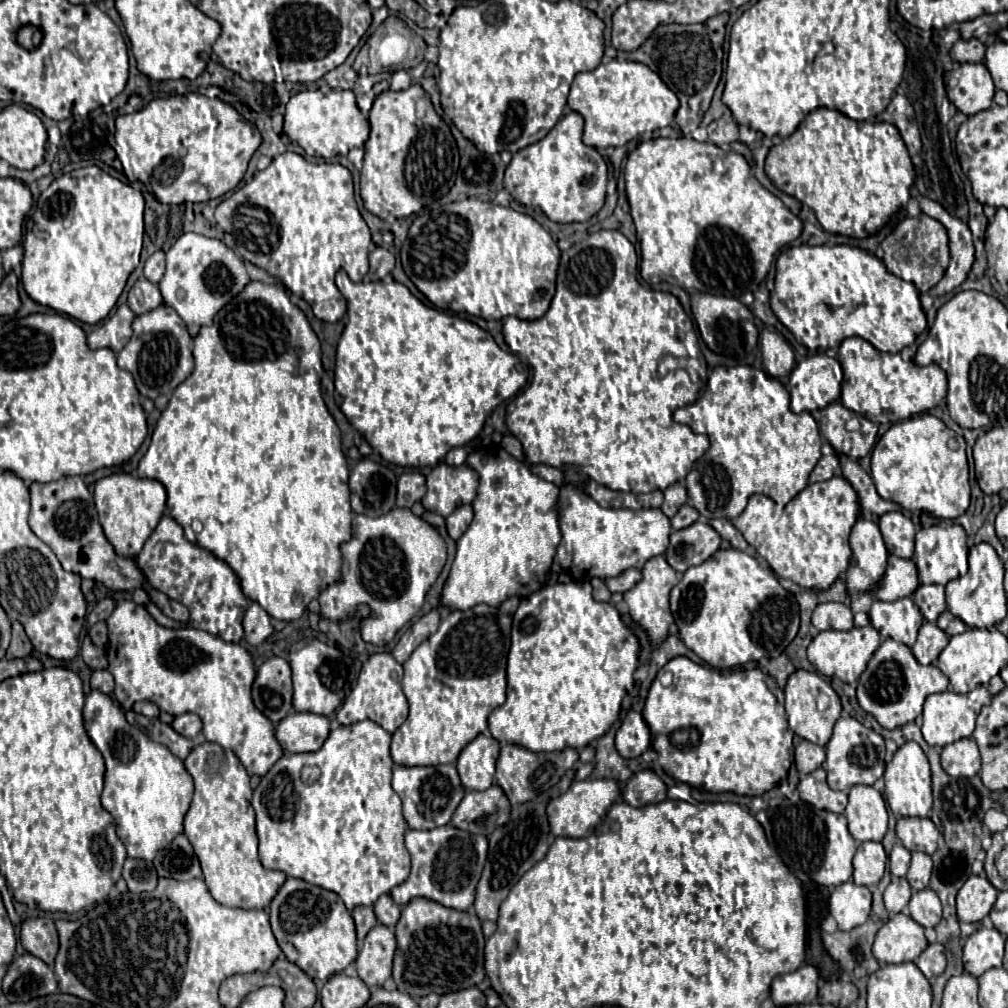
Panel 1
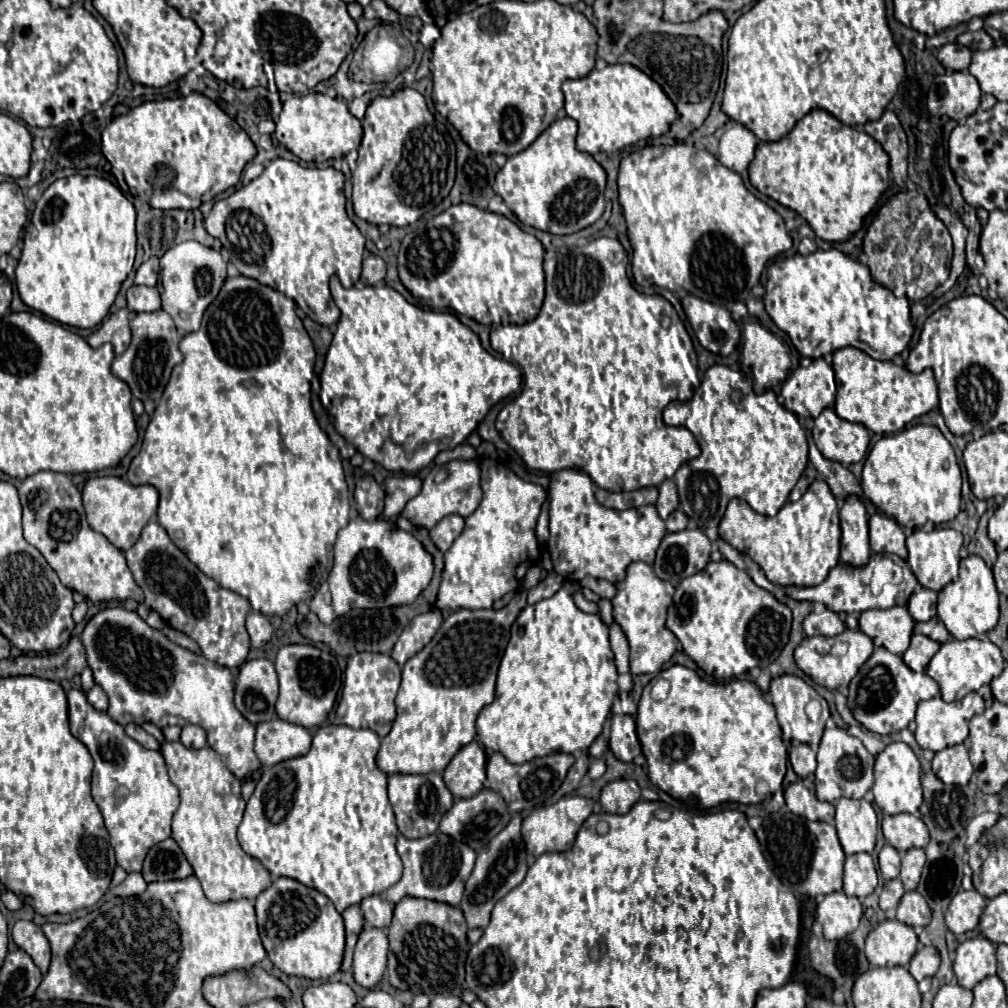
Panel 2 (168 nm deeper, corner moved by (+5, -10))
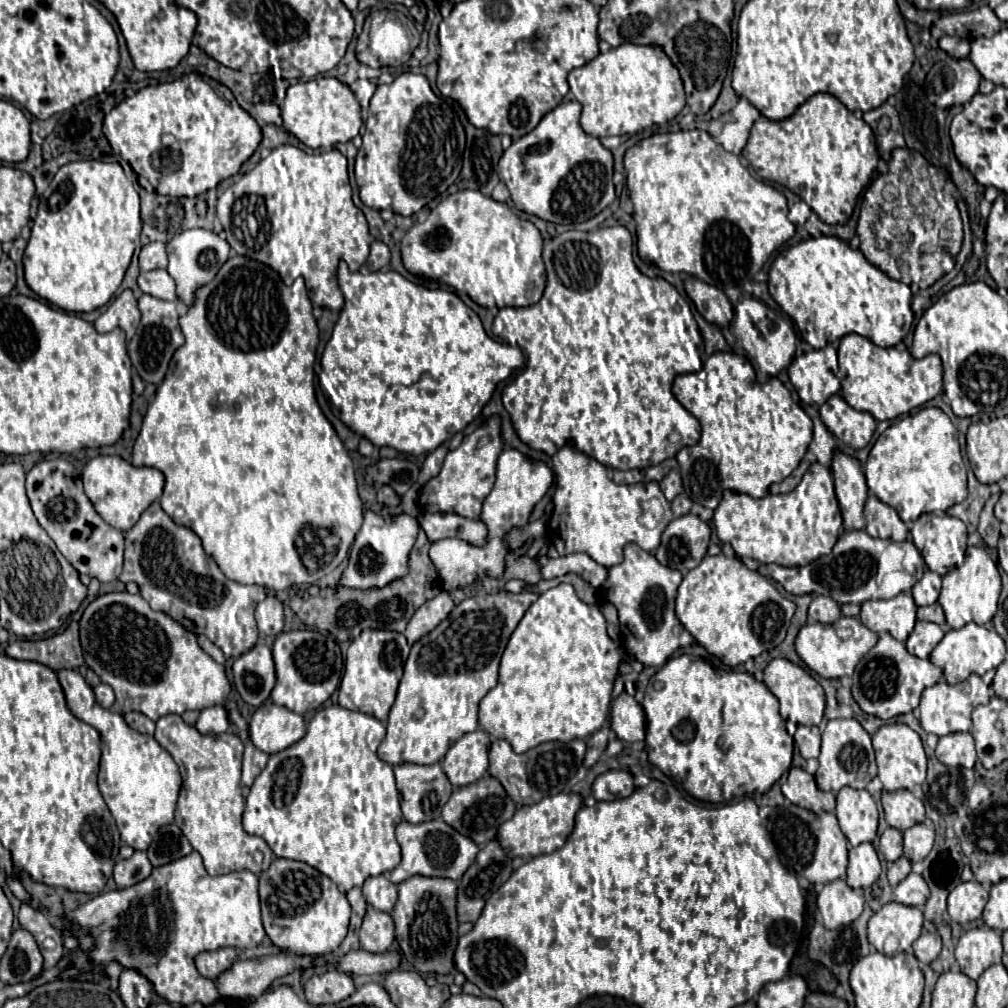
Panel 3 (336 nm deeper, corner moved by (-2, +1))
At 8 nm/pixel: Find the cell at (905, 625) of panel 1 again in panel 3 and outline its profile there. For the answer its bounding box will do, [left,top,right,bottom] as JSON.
[861,593,917,641]

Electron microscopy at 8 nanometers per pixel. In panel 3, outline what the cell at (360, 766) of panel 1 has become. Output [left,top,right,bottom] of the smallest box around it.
[243,705,403,893]

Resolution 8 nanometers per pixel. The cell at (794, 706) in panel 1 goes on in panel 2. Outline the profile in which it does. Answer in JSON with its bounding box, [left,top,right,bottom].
[770,674,830,750]

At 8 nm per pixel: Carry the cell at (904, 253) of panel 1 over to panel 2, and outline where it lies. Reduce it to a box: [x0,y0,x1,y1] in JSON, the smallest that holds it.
[862,186,952,302]

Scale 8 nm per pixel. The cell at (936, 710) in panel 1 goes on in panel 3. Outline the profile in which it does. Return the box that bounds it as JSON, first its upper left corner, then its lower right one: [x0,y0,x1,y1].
[919,675,991,737]

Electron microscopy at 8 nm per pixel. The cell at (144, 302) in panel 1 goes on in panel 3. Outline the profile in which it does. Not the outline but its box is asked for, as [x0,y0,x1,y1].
[139,269,175,301]

